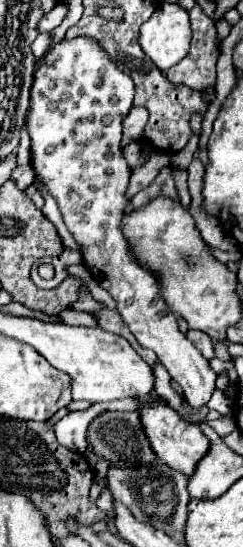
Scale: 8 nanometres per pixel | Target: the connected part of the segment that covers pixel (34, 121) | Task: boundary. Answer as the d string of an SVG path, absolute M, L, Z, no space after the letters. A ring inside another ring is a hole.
M73 38L69 42L59 42L47 56L41 68L35 74L35 82L31 88L31 112L27 130L31 136L31 152L33 152L33 168L43 178L47 190L55 196L63 220L73 234L75 242L83 246L85 266L91 270L93 278L113 296L117 302L117 310L123 316L125 324L131 328L133 336L157 354L159 362L167 368L171 378L183 388L185 402L189 408L199 410L209 402L215 392L217 374L211 370L209 362L193 348L183 332L177 328L177 318L173 314L163 314L165 300L159 296L157 280L151 272L141 268L133 256L129 254L127 240L121 232L121 218L127 210L125 190L129 184L131 168L121 154L121 120L129 114L133 104L133 80L125 76L109 56L99 48L95 40L89 38Z

